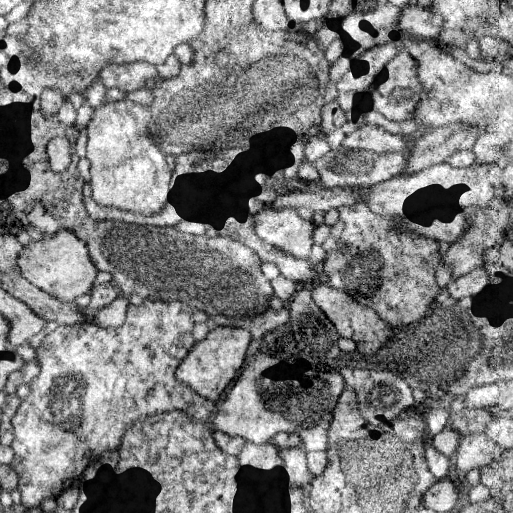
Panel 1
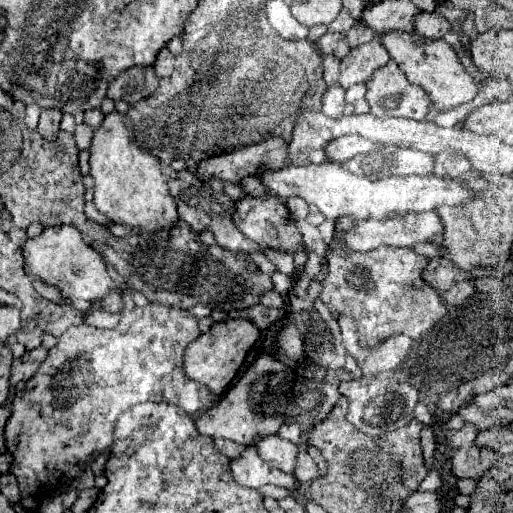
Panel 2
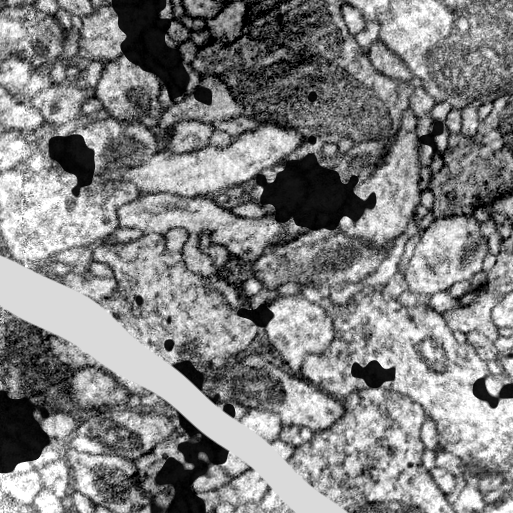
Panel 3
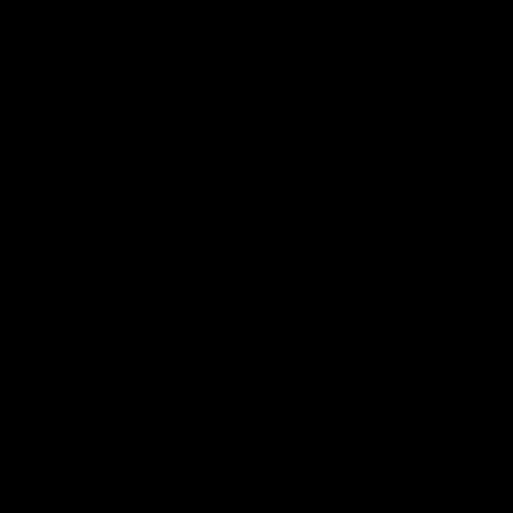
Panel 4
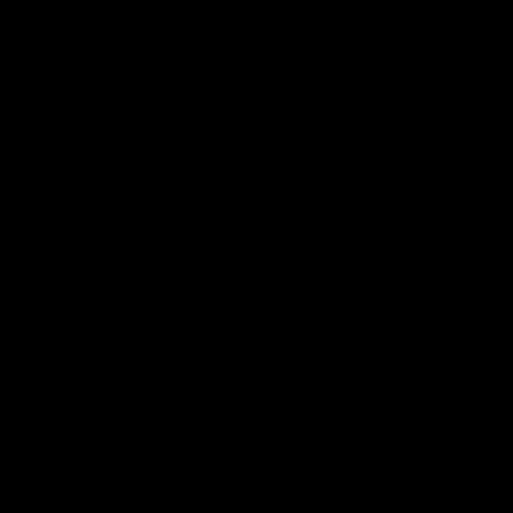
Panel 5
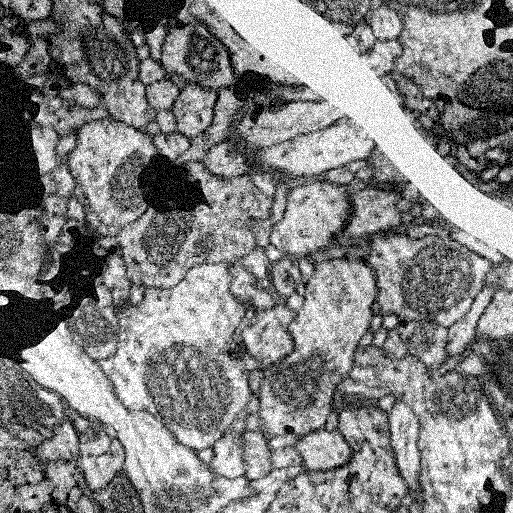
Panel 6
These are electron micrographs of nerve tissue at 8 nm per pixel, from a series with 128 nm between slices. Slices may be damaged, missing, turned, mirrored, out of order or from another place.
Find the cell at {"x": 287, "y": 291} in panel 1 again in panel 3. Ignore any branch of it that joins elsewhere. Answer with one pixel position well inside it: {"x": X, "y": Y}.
{"x": 151, "y": 214}

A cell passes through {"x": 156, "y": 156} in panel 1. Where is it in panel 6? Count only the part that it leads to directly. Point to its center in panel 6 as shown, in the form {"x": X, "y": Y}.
{"x": 297, "y": 392}

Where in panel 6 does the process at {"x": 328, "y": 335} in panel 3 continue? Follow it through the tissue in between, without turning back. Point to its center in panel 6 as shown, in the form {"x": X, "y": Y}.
{"x": 269, "y": 340}

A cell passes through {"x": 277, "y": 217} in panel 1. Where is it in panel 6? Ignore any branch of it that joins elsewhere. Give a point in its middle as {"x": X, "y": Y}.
{"x": 316, "y": 213}

